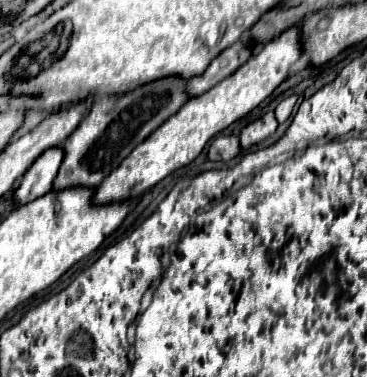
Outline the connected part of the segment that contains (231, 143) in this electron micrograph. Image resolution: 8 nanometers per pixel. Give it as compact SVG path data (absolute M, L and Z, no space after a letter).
M229 134L229 136L217 136L211 146L209 146L209 160L223 160L223 162L229 162L231 158L235 158L239 154L241 146L239 146L239 138L235 134Z

